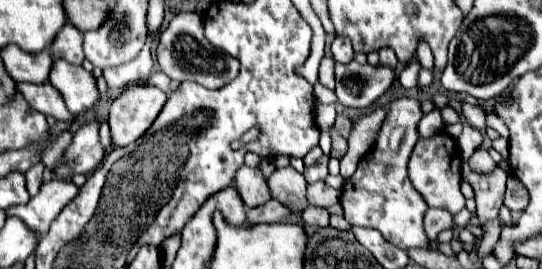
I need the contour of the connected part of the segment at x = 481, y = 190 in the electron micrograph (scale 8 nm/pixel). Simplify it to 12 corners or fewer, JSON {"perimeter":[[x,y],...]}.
{"perimeter":[[499,167],[491,175],[469,171],[477,201],[479,223],[497,219],[503,205],[507,173]]}

